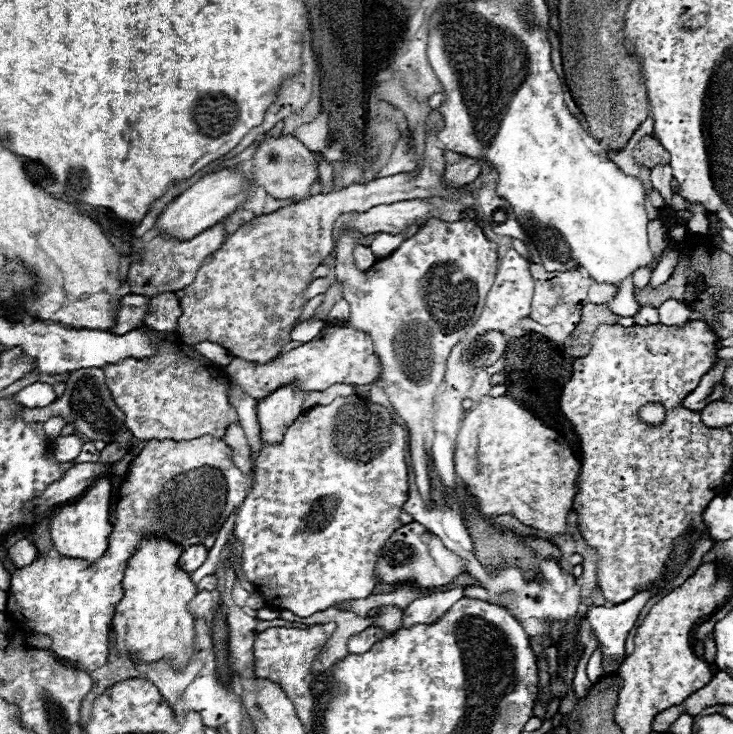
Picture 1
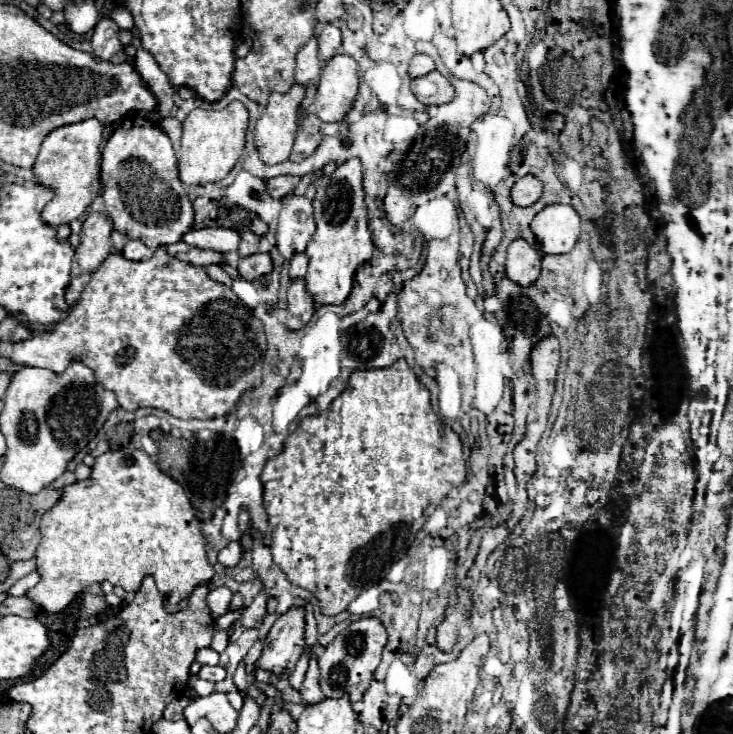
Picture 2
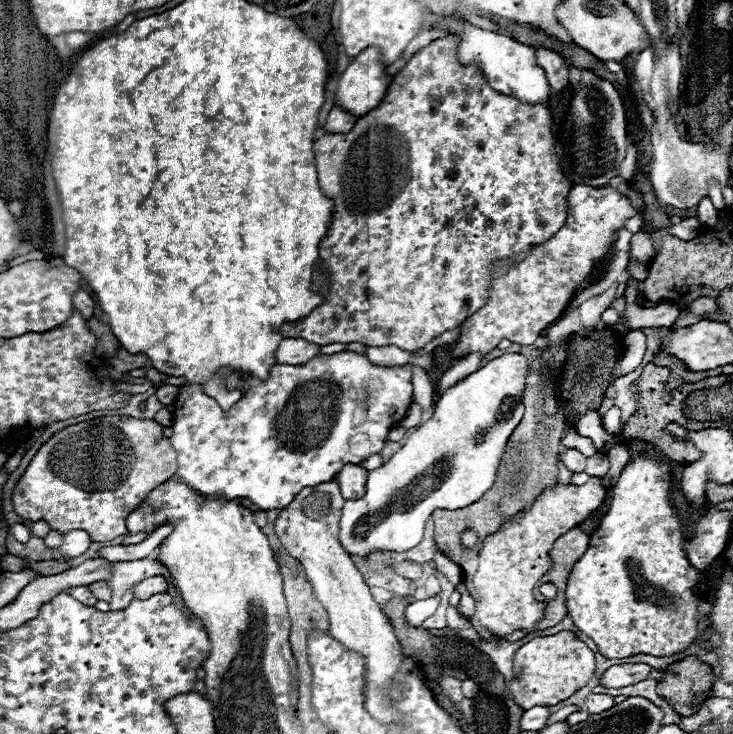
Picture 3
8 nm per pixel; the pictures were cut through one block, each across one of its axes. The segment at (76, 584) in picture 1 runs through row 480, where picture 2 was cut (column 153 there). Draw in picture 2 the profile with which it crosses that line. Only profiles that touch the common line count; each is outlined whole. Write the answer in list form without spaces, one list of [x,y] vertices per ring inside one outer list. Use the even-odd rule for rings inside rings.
[[[144,118],[124,120],[114,134],[108,138],[104,150],[102,150],[102,164],[100,164],[100,178],[102,178],[102,198],[106,204],[106,216],[112,222],[114,230],[120,234],[126,234],[128,238],[142,240],[148,248],[168,246],[178,240],[192,228],[194,224],[194,210],[188,194],[184,192],[184,186],[178,178],[178,166],[176,166],[176,154],[172,150],[172,142],[166,136],[166,132]]]

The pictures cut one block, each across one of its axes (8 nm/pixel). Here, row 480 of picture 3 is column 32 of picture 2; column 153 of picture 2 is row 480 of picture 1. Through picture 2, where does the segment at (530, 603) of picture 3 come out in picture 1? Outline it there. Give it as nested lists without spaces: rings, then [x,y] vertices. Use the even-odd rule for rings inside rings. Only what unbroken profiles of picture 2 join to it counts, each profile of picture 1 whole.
[[[484,396],[462,420],[454,448],[454,464],[458,480],[476,498],[482,516],[492,518],[512,514],[520,524],[536,528],[548,536],[570,534],[566,516],[570,514],[572,500],[578,492],[576,480],[580,474],[580,462],[572,454],[566,440],[556,430],[544,426],[520,400],[510,396]]]

